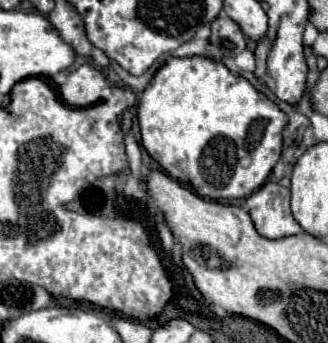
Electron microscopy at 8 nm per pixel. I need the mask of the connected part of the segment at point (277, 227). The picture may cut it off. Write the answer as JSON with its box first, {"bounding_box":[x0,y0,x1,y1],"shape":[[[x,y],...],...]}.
{"bounding_box":[244,182,304,240],"shape":[[[266,182],[262,188],[246,198],[244,208],[252,216],[258,234],[268,240],[304,232],[290,212],[290,190],[282,188],[280,184]]]}

